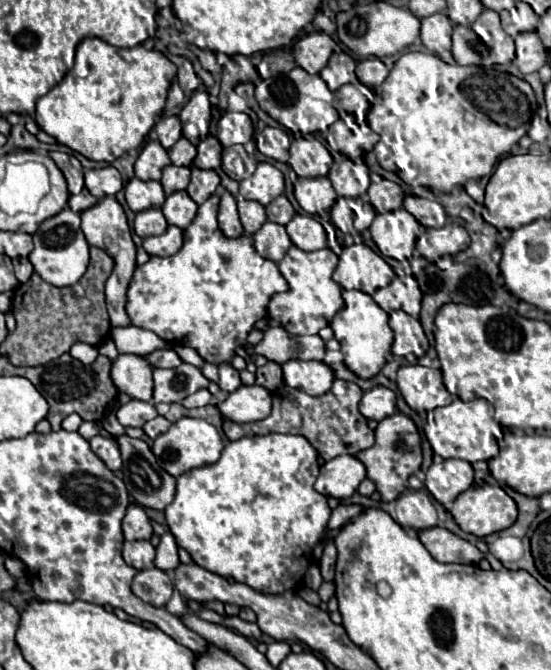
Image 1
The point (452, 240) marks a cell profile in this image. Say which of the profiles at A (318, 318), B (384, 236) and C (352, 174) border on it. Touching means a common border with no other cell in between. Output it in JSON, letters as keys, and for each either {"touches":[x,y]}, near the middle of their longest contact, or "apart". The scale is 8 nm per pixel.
{"A":"apart","B":{"touches":[416,241]},"C":"apart"}

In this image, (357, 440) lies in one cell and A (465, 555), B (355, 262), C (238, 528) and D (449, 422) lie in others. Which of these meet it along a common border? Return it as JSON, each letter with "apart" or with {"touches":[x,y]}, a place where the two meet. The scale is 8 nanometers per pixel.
{"A":"apart","B":"apart","C":{"touches":[304,437]},"D":"apart"}

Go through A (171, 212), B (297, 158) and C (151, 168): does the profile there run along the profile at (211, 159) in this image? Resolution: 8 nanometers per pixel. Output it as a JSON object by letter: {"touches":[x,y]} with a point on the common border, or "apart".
{"A":"apart","B":"apart","C":"apart"}

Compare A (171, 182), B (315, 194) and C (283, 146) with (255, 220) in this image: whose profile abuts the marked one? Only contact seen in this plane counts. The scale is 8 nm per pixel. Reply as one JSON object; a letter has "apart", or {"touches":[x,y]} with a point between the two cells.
{"A":"apart","B":"apart","C":"apart"}

